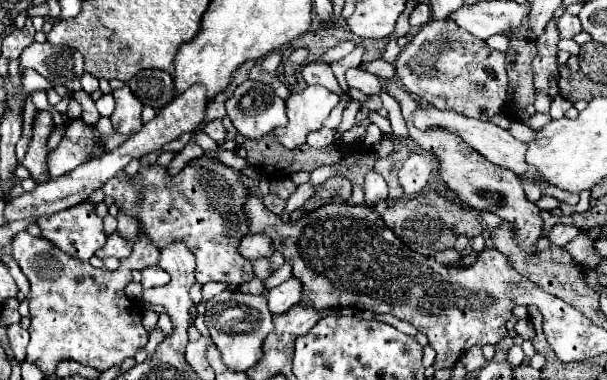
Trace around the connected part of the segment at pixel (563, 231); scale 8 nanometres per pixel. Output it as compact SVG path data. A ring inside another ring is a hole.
M554 225L550 231L548 231L548 241L558 245L558 247L564 247L568 241L572 241L580 231L572 225Z

